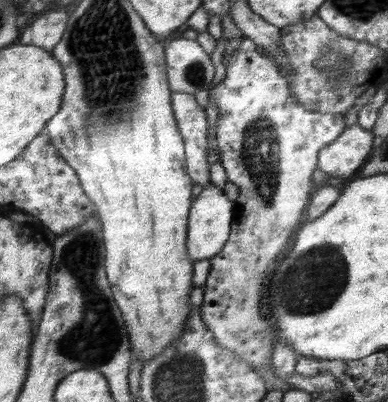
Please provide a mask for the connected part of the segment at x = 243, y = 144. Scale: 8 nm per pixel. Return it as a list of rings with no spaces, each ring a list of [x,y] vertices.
[[[242,38],[240,46],[236,50],[230,52],[228,57],[222,58],[222,64],[226,68],[226,77],[214,88],[210,89],[209,99],[213,101],[216,106],[218,106],[218,118],[217,118],[217,129],[216,129],[216,140],[218,141],[218,150],[221,153],[221,162],[225,167],[225,173],[228,177],[228,182],[232,182],[238,185],[238,198],[236,198],[235,204],[235,220],[232,226],[232,234],[229,235],[229,240],[226,242],[223,251],[218,252],[210,259],[210,272],[208,274],[208,280],[206,280],[206,289],[204,291],[204,298],[201,307],[199,308],[202,316],[205,319],[205,323],[209,325],[212,329],[214,336],[221,343],[222,347],[230,349],[234,352],[234,355],[242,361],[250,364],[250,369],[252,372],[256,372],[258,376],[266,374],[270,370],[270,350],[272,350],[272,327],[274,327],[273,321],[270,320],[270,324],[266,324],[266,320],[262,322],[262,316],[260,316],[260,296],[262,296],[262,288],[269,288],[269,284],[264,286],[266,278],[270,272],[277,270],[276,260],[278,260],[278,254],[284,252],[284,246],[288,244],[288,238],[290,234],[296,230],[296,226],[300,224],[300,216],[306,208],[306,202],[308,202],[308,196],[310,196],[310,176],[312,172],[316,170],[316,156],[320,154],[326,146],[334,142],[345,130],[345,114],[330,115],[327,113],[318,113],[311,111],[308,107],[300,104],[292,93],[292,88],[289,86],[289,81],[281,74],[281,71],[274,64],[274,62],[265,55],[260,55],[256,51],[256,42],[252,41],[250,38]]]

